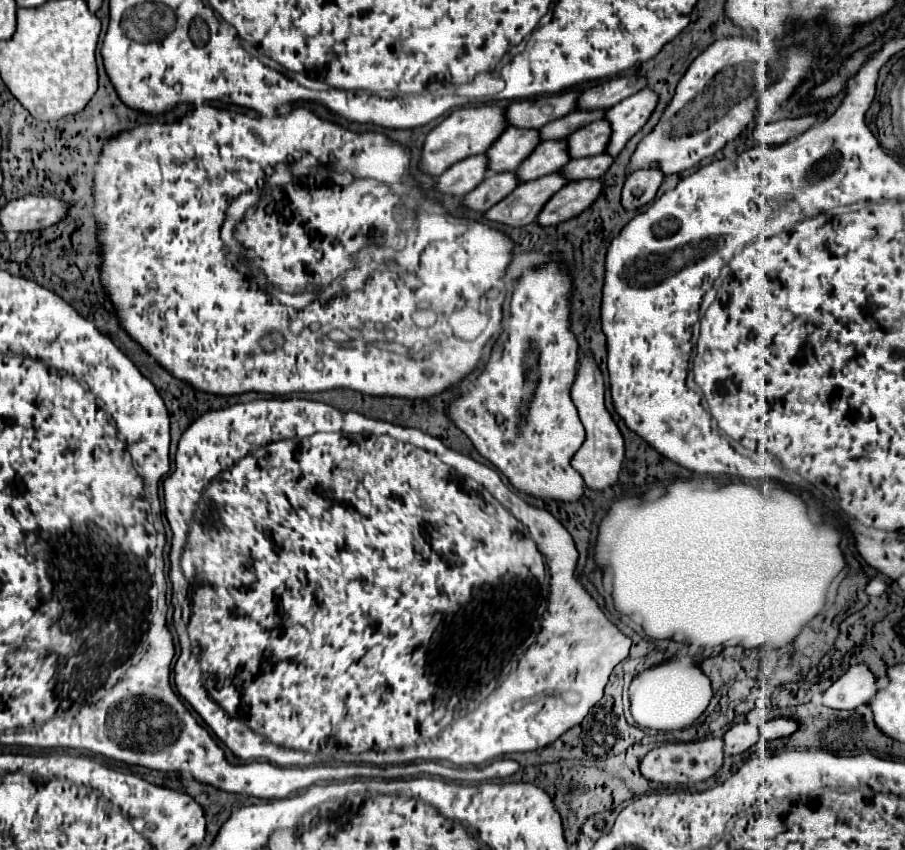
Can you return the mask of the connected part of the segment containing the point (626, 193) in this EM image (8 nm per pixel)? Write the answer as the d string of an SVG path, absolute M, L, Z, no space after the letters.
M644 169L644 171L636 171L632 175L628 175L624 189L622 189L622 207L626 211L636 211L640 207L644 207L646 203L650 203L660 187L660 183L664 181L664 175L656 169Z

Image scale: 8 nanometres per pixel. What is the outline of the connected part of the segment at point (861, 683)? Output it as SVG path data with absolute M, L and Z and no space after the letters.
M852 665L822 695L822 705L832 709L856 709L876 695L876 679L866 665Z

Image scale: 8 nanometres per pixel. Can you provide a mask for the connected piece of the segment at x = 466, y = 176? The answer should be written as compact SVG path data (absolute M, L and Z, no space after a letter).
M474 155L464 161L458 161L452 165L444 175L440 175L434 183L434 191L440 195L450 195L450 197L464 197L470 193L486 175L486 157L484 155Z

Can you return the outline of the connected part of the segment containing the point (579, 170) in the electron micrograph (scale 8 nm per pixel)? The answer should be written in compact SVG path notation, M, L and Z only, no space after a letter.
M600 153L596 157L584 157L584 159L572 159L568 161L558 173L568 181L580 181L580 179L600 179L606 169L612 165L612 157L606 153Z

